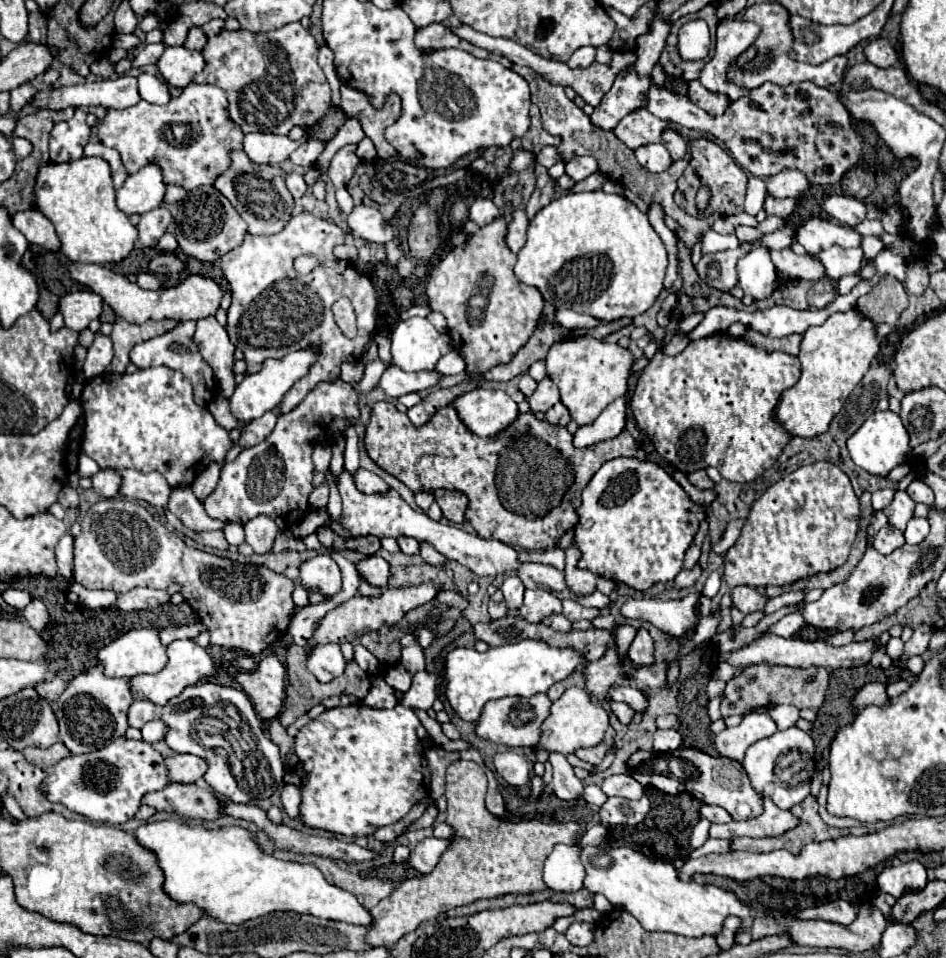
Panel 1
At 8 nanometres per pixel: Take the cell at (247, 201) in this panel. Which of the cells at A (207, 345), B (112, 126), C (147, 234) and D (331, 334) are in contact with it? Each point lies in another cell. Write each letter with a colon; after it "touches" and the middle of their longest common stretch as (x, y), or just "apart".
A: apart
B: touches (229, 165)
C: apart
D: touches (270, 234)

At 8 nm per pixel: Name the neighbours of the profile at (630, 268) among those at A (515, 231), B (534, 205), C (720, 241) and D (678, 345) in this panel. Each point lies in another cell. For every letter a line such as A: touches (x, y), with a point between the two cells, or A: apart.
A: touches (525, 237)
B: touches (541, 208)
C: apart
D: apart

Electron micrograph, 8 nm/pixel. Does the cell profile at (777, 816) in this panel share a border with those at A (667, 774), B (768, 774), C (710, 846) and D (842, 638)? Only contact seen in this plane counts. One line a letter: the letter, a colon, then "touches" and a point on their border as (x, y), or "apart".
A: touches (755, 817)
B: touches (775, 804)
C: touches (720, 838)
D: apart

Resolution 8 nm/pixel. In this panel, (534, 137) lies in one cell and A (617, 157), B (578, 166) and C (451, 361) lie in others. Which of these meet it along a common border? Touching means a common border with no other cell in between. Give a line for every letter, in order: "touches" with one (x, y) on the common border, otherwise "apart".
A: touches (542, 124)
B: apart
C: apart

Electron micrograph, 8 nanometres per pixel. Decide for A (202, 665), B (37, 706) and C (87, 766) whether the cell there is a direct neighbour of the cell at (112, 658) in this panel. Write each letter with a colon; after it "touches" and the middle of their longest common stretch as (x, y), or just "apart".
A: touches (153, 672)
B: apart
C: apart

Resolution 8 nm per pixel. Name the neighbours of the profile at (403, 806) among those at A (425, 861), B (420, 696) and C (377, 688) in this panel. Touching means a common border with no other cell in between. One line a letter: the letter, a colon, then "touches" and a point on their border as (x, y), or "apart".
A: apart
B: touches (406, 706)
C: touches (377, 708)

